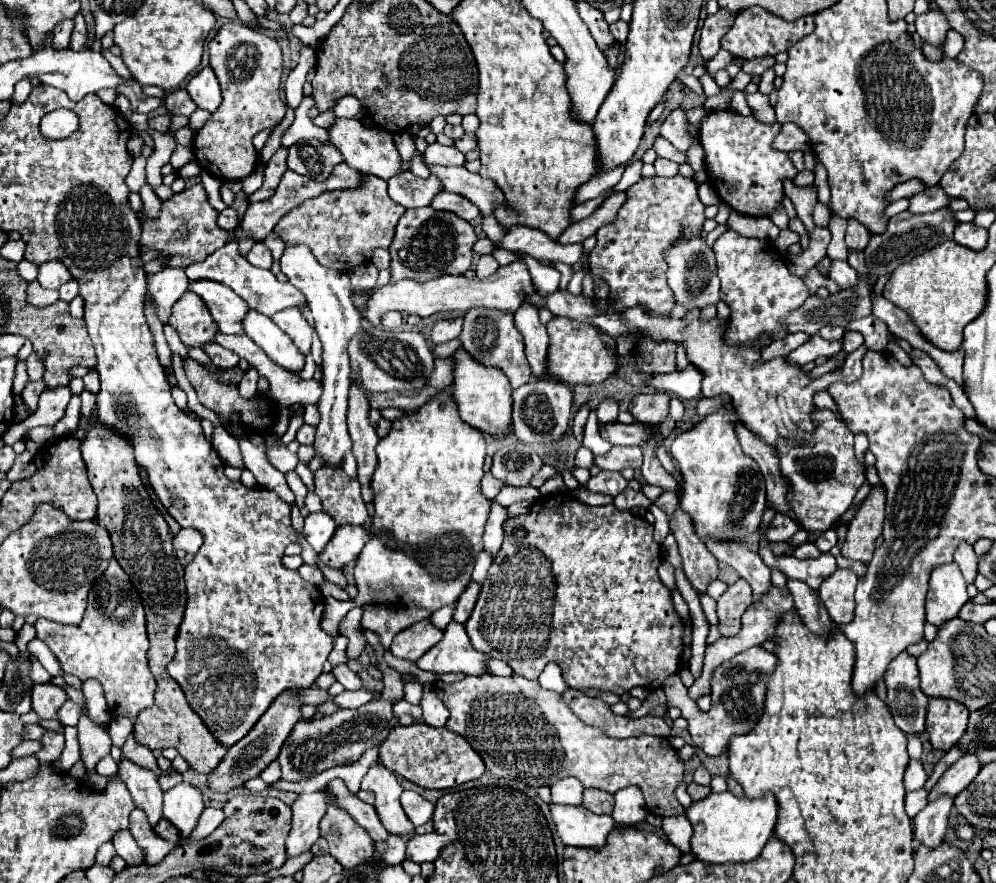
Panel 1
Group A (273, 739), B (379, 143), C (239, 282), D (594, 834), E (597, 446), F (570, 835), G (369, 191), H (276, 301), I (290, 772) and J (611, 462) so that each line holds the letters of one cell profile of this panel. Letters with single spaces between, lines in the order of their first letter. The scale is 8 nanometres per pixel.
A
B
C H
D F
E
G
I
J

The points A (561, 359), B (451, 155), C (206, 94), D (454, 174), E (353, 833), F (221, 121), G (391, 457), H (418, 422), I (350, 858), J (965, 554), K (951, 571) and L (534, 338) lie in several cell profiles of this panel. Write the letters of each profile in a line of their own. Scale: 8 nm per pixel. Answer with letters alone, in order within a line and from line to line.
A
B
C
D
E I
F
G H
J
K
L

